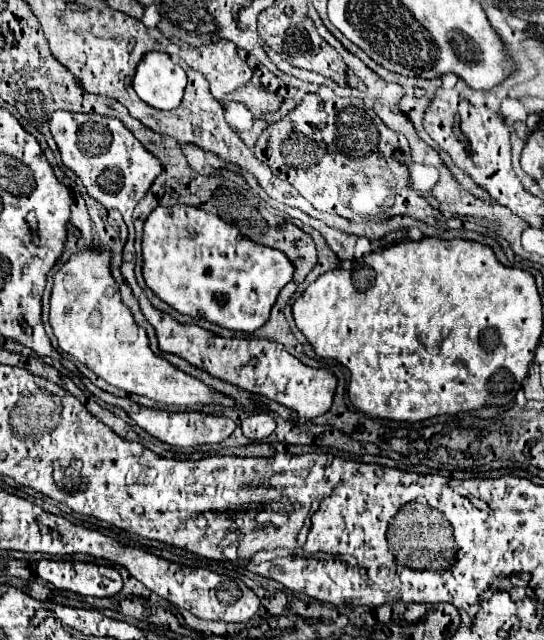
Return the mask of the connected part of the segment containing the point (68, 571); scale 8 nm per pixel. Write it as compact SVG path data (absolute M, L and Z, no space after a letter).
M45 559L37 563L37 573L57 589L67 589L79 595L113 597L123 587L121 575L109 565Z

